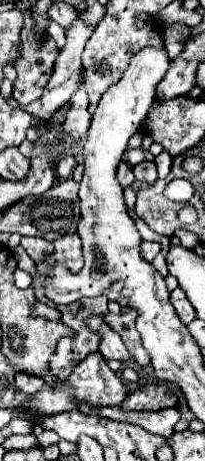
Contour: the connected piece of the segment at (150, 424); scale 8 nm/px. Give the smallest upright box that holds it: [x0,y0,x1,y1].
[79,405,179,437]

